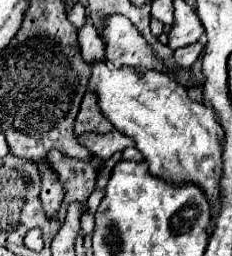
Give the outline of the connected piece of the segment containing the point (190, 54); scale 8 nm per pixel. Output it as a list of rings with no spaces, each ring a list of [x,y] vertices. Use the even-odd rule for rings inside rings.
[[[200,42],[190,44],[190,46],[184,46],[184,48],[178,48],[178,50],[174,52],[176,64],[178,64],[180,68],[190,68],[190,66],[196,62],[196,58],[200,56],[202,48],[204,48],[204,46],[202,46]]]

